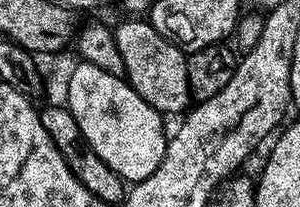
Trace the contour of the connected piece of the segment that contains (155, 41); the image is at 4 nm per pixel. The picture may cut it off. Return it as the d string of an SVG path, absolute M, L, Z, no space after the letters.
M136 16L129 17L124 21L128 22L122 23L120 27L117 25L114 30L118 52L122 56L124 65L124 78L132 86L134 92L146 100L146 104L152 105L160 115L183 115L193 101L188 83L188 60L184 51L174 44L170 44L170 40L166 40L166 36L158 36L158 32L152 27L151 22L141 20Z

